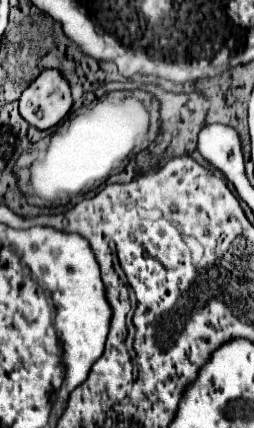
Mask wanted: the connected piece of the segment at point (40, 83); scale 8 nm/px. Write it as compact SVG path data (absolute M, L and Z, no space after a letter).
M44 70L20 96L20 114L38 130L56 126L70 108L70 84L60 70Z

